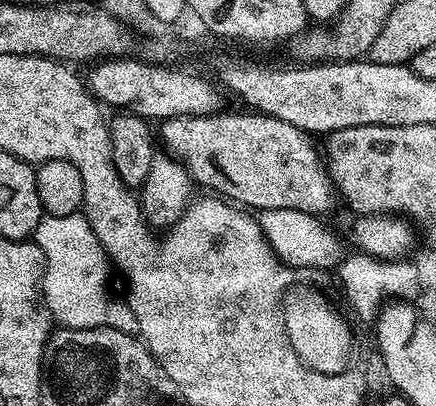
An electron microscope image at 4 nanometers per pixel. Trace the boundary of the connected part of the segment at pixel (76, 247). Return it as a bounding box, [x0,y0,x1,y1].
[34,214,138,333]

